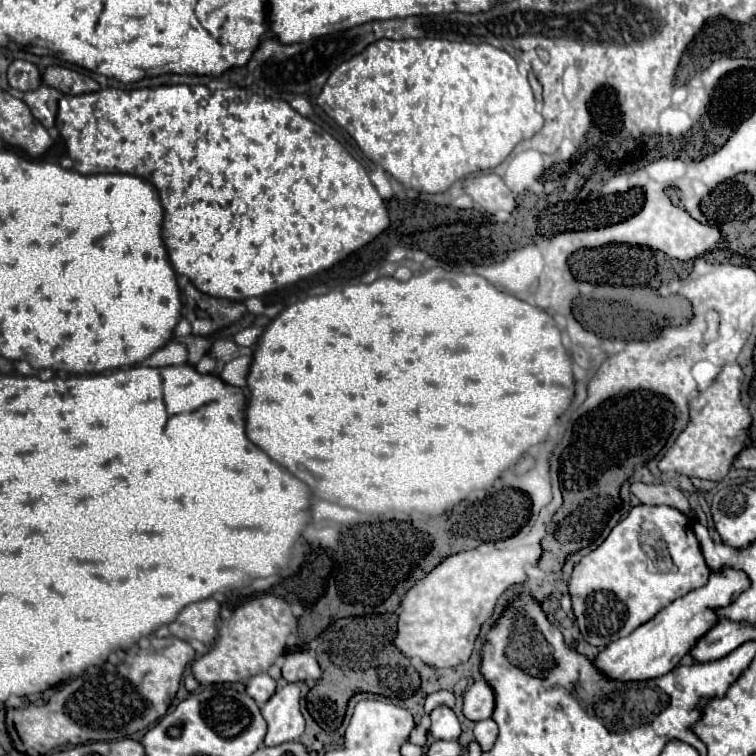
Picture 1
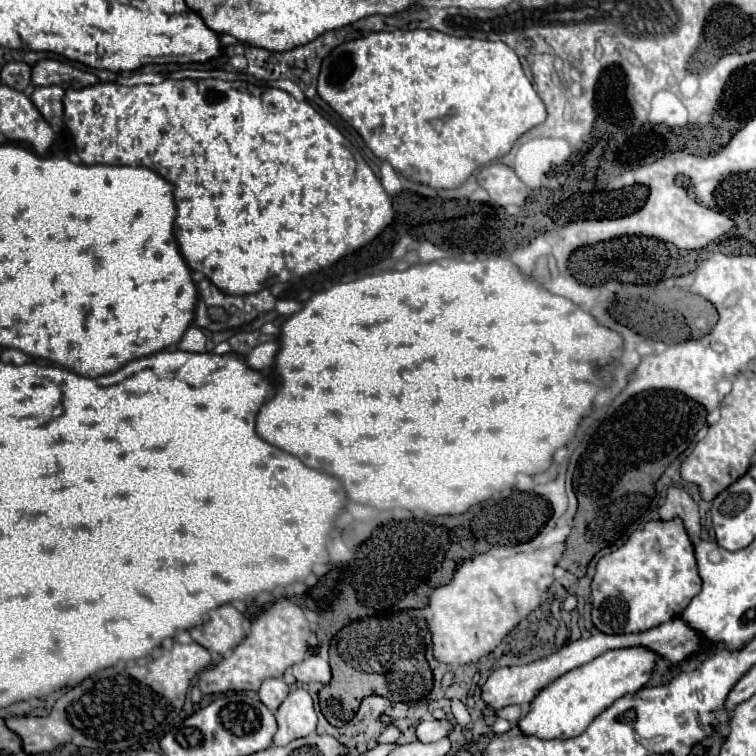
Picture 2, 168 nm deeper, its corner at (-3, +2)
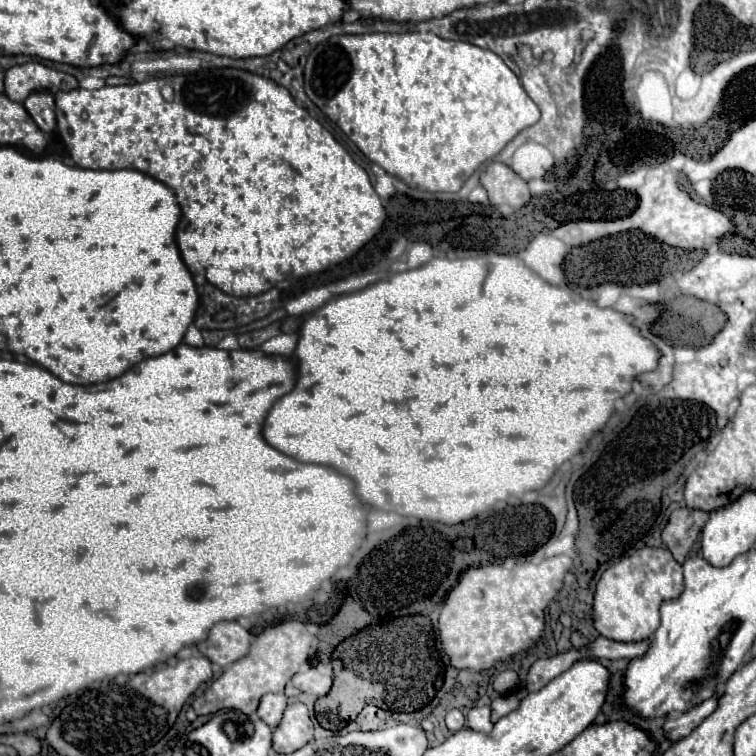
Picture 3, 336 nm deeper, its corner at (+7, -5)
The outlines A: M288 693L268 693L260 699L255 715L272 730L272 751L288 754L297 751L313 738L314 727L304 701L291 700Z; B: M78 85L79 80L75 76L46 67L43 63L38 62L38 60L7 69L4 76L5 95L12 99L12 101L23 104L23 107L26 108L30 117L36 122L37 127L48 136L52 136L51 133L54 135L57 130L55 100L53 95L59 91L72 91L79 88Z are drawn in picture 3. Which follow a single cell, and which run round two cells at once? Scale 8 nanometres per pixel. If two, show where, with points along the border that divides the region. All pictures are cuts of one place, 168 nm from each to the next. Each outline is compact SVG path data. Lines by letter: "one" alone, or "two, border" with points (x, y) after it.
A: two, border (291, 700), (284, 707), (282, 716), (277, 724), (271, 728)
B: two, border (52, 95), (46, 90), (35, 90), (23, 103)

